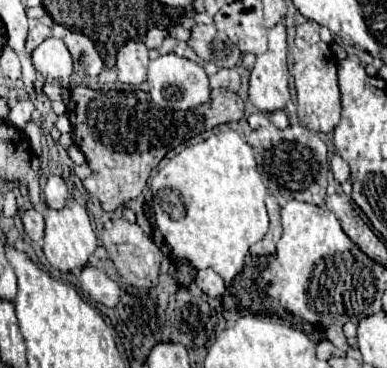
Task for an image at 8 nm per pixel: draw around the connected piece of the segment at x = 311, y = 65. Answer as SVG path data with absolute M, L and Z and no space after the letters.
M306 21L296 27L296 45L292 51L294 65L292 75L296 81L298 93L298 117L300 121L316 133L332 133L340 123L342 103L340 103L340 89L338 89L338 59L334 57L332 49L320 39L320 25L314 21Z

